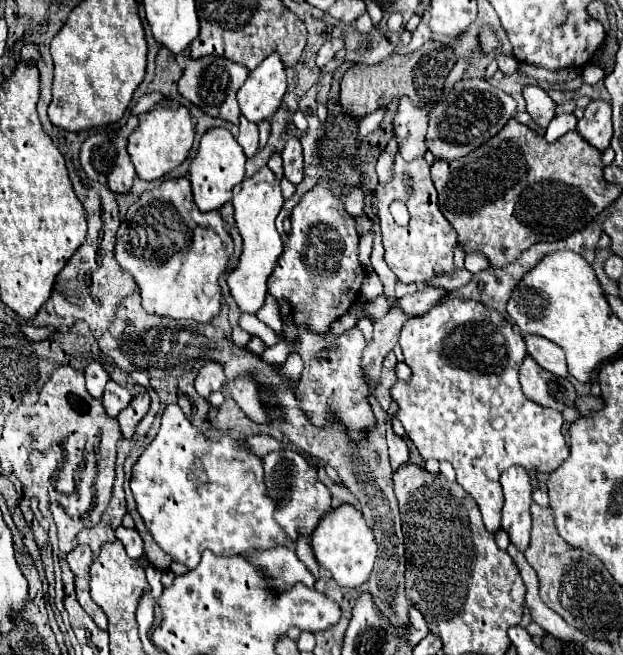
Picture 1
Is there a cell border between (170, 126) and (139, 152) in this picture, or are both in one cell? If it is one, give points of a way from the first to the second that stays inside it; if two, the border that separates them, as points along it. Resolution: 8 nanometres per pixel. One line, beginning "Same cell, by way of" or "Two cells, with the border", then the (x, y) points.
Same cell, by way of (160, 141)

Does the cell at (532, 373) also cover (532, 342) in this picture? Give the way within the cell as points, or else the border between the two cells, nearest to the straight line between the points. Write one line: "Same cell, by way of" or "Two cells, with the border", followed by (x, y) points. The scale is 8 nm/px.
Two cells, with the border (527, 355), (530, 355), (544, 370), (551, 372), (554, 376), (569, 377)

